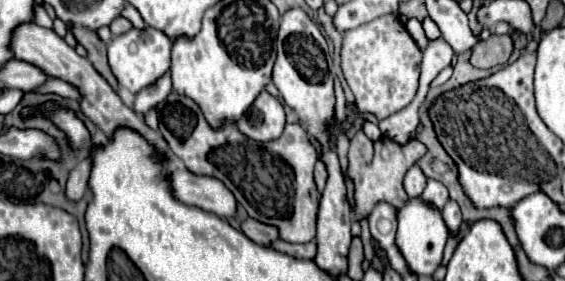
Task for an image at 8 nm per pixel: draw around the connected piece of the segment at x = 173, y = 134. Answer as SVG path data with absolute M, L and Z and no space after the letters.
M171 92L157 106L157 112L165 142L191 172L221 180L251 218L277 226L281 240L311 242L315 238L319 192L313 182L313 166L317 162L317 150L299 122L289 122L277 140L257 144L241 136L231 122L219 128L209 126L199 104L177 92Z

